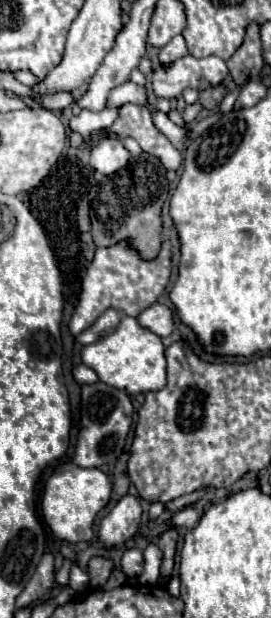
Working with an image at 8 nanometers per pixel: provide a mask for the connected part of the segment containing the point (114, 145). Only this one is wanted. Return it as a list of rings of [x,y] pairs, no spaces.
[[[104,139],[98,145],[92,147],[92,155],[90,155],[90,165],[100,171],[102,175],[112,175],[118,169],[126,167],[130,159],[130,153],[124,149],[122,141],[114,141],[114,139]]]

